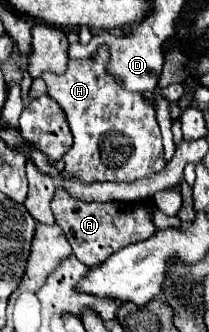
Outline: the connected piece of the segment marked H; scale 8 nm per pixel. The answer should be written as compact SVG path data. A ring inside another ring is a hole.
M102 47L98 57L90 61L70 61L64 75L42 75L48 85L48 95L58 101L70 123L74 143L64 155L64 169L74 173L80 183L130 183L150 177L166 167L156 111L140 97L140 93L118 89L118 83L106 73L106 61L108 49Z

